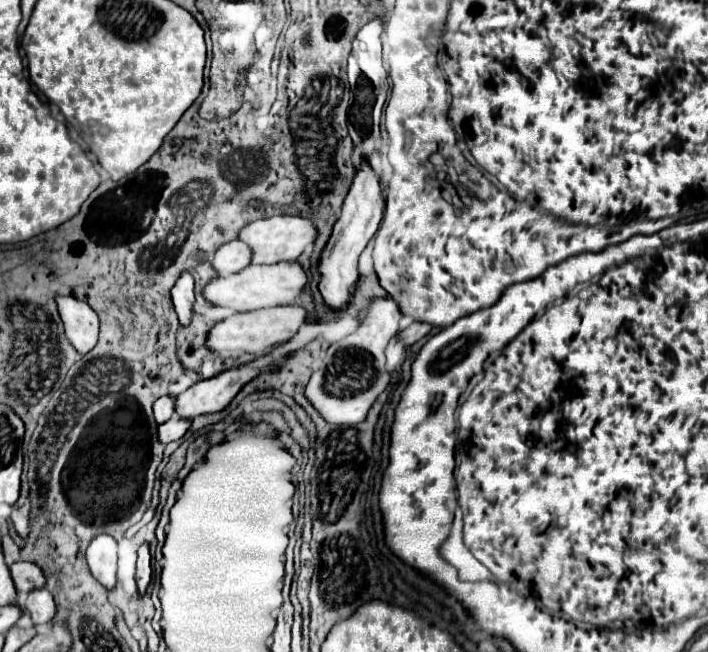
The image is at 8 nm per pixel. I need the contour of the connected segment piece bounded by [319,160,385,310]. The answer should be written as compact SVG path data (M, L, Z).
M361 160L359 168L355 172L351 190L343 202L341 216L333 226L333 234L321 254L321 264L319 264L319 270L321 270L319 290L333 310L347 304L347 300L351 296L351 288L359 280L359 272L357 272L359 254L367 246L369 238L377 232L379 222L383 218L383 210L385 210L385 190L381 186L381 180L377 176L377 172L373 170L373 166L365 160Z

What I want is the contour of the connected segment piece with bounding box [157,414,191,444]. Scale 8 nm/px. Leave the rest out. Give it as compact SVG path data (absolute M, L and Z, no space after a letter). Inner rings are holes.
M175 414L173 418L169 418L169 422L165 422L165 424L161 424L161 426L157 428L157 432L159 432L159 442L161 442L161 444L169 444L169 442L173 442L173 440L179 440L179 438L187 432L189 424L191 424L189 420L177 418L177 414Z

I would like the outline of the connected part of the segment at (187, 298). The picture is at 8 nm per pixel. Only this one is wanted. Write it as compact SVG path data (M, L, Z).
M189 272L181 274L181 278L177 280L177 284L171 290L171 298L179 316L179 324L181 326L189 326L191 322L191 314L193 314L193 302L195 302L195 294L193 294L193 276Z

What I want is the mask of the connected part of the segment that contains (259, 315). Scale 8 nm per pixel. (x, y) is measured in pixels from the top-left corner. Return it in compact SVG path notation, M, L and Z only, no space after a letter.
M275 306L275 308L265 308L265 310L239 312L213 326L209 346L215 352L243 350L247 354L261 356L261 354L269 352L273 346L287 342L299 330L299 326L305 322L305 318L307 318L307 310L301 306Z

